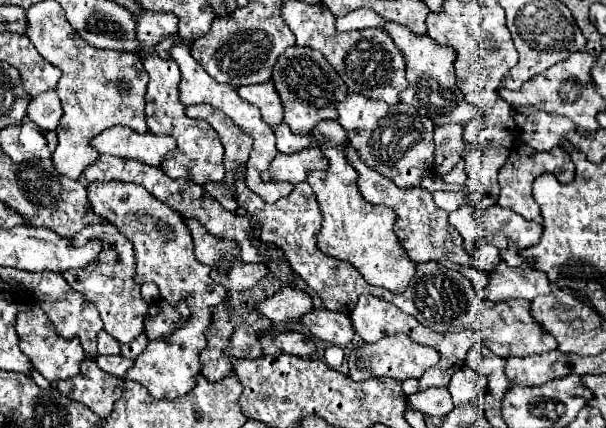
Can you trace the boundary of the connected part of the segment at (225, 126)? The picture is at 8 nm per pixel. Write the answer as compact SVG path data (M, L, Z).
M208 104L188 106L186 108L186 116L204 118L218 132L220 142L222 142L222 146L226 150L226 156L224 156L226 172L236 172L236 164L244 164L246 166L248 154L252 150L252 136L248 136L246 132L240 132L240 126L236 126L232 122L232 118L228 118L224 112L212 108Z

